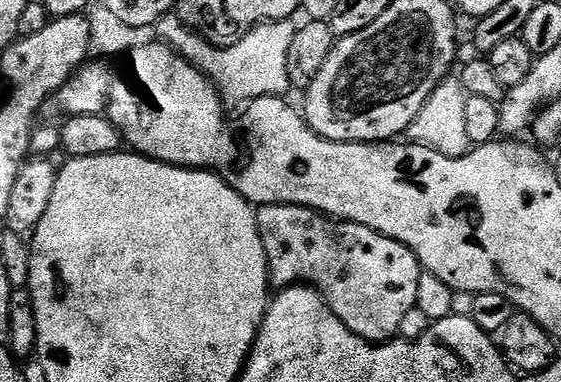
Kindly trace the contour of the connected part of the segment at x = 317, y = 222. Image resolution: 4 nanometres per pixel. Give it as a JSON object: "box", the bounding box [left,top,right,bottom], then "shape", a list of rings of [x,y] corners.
{"box":[255,205,421,343],"shape":[[[261,205],[255,218],[265,247],[269,281],[276,290],[288,289],[290,285],[310,285],[323,296],[333,315],[366,341],[382,343],[398,334],[401,319],[417,303],[417,279],[421,272],[419,260],[409,247],[364,225],[335,220],[303,205]]]}

